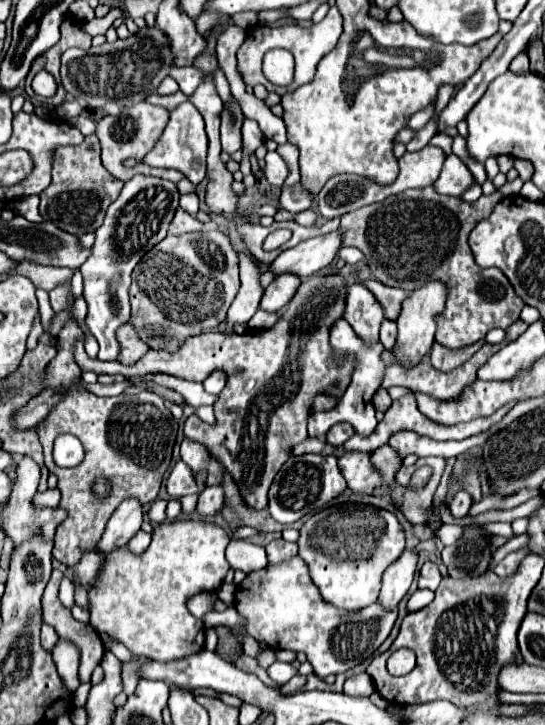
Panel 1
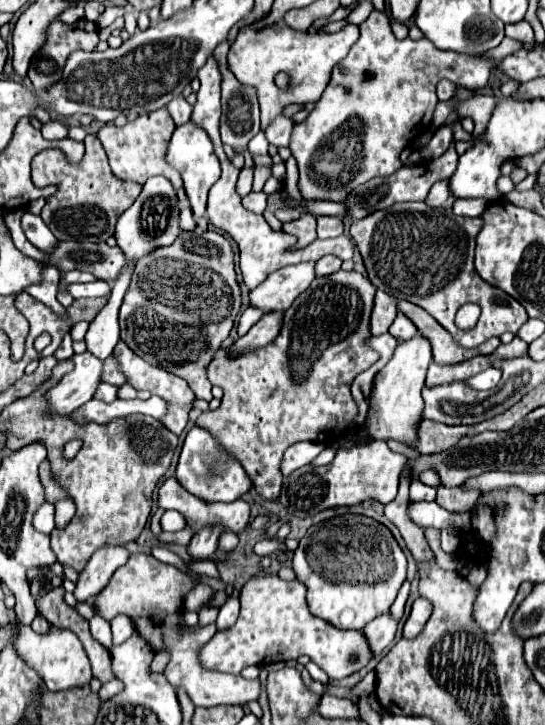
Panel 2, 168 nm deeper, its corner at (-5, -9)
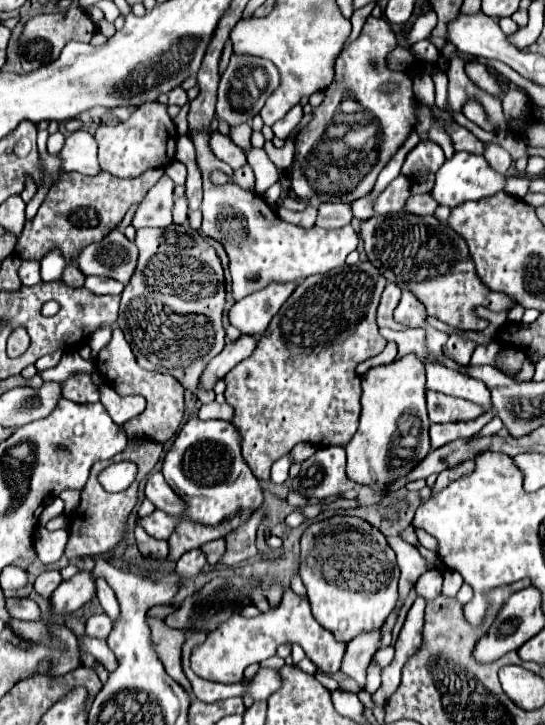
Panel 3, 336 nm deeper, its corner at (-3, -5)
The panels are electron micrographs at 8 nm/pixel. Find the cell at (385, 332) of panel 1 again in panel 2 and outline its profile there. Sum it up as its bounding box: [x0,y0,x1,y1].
[389,313,419,339]

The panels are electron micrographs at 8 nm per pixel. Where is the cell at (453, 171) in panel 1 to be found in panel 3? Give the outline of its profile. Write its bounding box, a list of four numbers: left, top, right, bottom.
[405,193,437,215]

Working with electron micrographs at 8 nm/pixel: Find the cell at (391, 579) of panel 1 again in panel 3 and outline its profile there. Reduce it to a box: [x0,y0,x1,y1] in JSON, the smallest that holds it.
[341,629,381,687]

